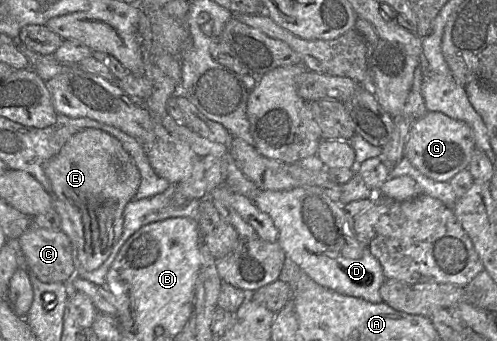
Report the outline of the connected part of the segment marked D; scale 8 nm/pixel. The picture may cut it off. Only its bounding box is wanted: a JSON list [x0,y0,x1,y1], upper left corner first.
[253,186,386,303]

